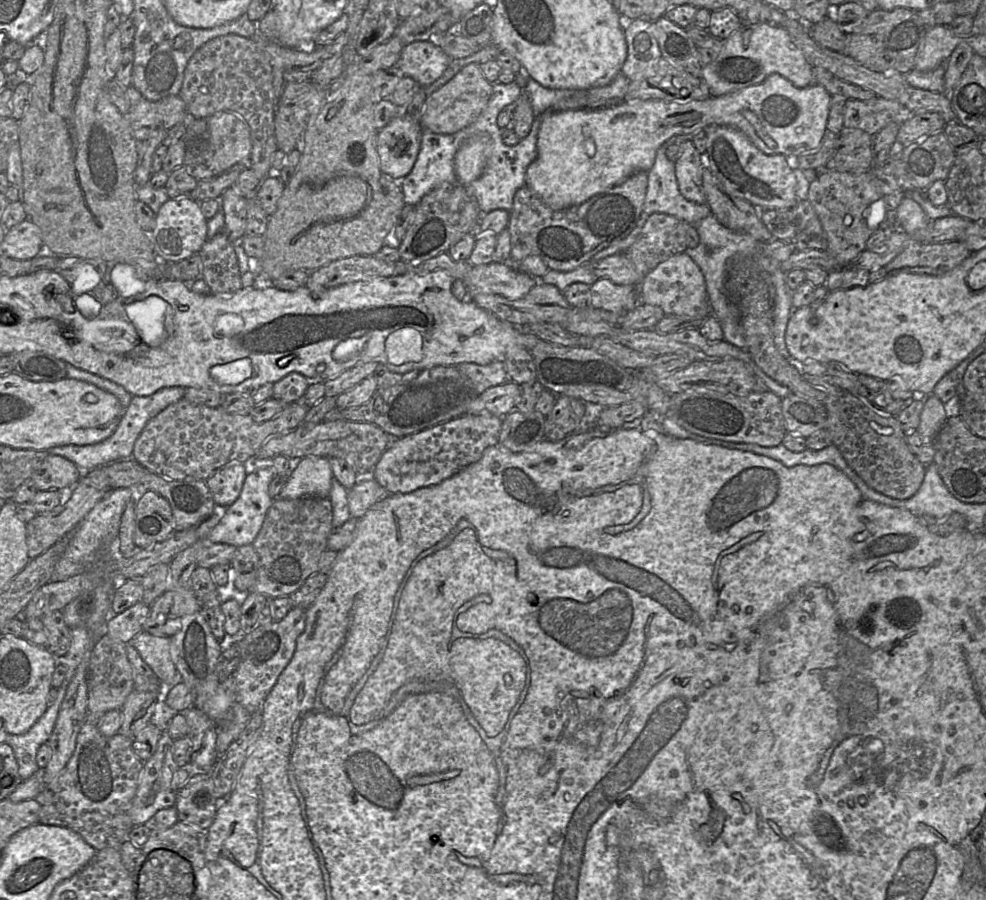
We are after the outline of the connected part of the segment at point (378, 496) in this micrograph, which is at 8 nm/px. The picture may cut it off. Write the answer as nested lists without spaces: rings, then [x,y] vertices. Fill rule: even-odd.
[[[371,475],[359,477],[355,485],[347,489],[347,499],[351,518],[360,519],[376,503],[389,496]]]

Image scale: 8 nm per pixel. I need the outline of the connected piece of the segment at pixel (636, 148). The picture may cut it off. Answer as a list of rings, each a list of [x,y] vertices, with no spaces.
[[[779,74],[769,75],[762,83],[744,88],[737,92],[733,92],[721,97],[709,97],[706,100],[691,100],[691,101],[672,101],[667,102],[663,100],[635,100],[635,101],[622,101],[617,102],[614,106],[608,106],[601,109],[567,109],[563,111],[549,110],[536,118],[541,119],[541,124],[538,131],[537,138],[537,156],[535,160],[528,166],[526,170],[526,185],[532,189],[552,210],[564,210],[573,206],[580,205],[593,196],[601,193],[613,186],[620,184],[630,175],[636,172],[648,172],[654,165],[657,150],[668,139],[678,135],[692,136],[696,132],[708,129],[711,126],[728,126],[741,131],[746,135],[749,140],[764,154],[776,155],[781,154],[788,159],[795,159],[810,151],[815,151],[820,146],[823,136],[827,132],[827,122],[830,110],[831,95],[820,84],[813,84],[803,89],[796,88],[792,83]]]

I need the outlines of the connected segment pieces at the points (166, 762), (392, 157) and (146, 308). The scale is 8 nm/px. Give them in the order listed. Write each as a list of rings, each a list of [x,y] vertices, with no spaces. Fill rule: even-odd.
[[[163,731],[155,753],[143,763],[136,795],[130,810],[130,817],[135,826],[152,824],[153,817],[157,811],[175,806],[179,790],[185,786],[190,777],[188,770],[183,766],[179,766],[173,758],[173,741],[168,731]]]
[[[408,115],[393,118],[378,131],[377,151],[381,170],[398,181],[408,175],[417,159],[423,127]]]
[[[149,296],[125,307],[125,312],[132,325],[136,328],[142,342],[158,347],[165,340],[165,314],[171,306],[158,296]]]

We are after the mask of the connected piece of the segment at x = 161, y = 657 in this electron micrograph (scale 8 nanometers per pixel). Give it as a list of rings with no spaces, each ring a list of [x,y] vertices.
[[[142,630],[130,644],[151,667],[164,687],[182,682],[171,659],[170,637],[155,636]]]

